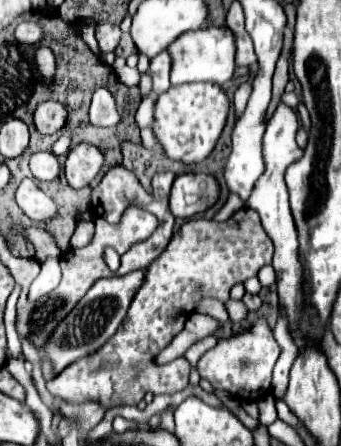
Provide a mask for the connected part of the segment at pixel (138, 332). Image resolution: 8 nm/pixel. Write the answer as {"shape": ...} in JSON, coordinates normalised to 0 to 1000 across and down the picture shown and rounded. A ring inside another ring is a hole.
{"shape":[[[727,464],[692,473],[669,496],[545,496],[499,536],[493,554],[428,599],[422,635],[346,742],[270,796],[205,814],[170,845],[135,859],[141,877],[194,899],[282,895],[311,913],[399,908],[434,877],[516,881],[551,863],[557,818],[540,800],[457,818],[452,800],[510,751],[540,738],[545,706],[592,666],[663,675],[680,639],[745,621],[762,599],[798,585],[798,540],[768,513],[757,478]]]}

